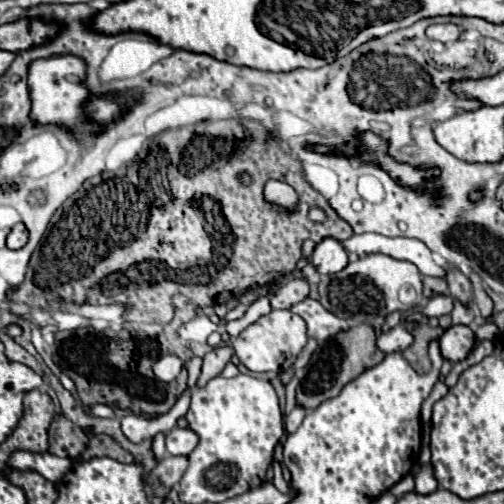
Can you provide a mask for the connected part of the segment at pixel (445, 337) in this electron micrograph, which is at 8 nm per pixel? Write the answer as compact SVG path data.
M450 326L440 336L438 342L440 342L440 352L446 360L460 362L470 354L474 346L474 334L468 326Z

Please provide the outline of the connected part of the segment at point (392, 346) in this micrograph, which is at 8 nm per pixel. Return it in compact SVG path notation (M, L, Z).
M400 322L396 328L388 330L388 332L382 332L378 336L378 348L386 354L390 352L404 352L410 344L412 344L412 334L408 332L406 328L406 322Z

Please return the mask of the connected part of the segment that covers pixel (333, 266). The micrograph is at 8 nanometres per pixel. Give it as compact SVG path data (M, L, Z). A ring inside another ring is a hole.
M324 238L320 244L316 244L310 262L320 274L336 274L348 264L348 254L338 240Z

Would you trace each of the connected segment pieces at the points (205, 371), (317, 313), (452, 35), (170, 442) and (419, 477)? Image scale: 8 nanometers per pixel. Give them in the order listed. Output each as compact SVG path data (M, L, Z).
M216 346L212 348L212 352L208 352L204 356L204 364L202 364L202 374L198 378L198 386L206 386L206 382L210 382L214 376L218 376L224 366L230 362L230 358L234 356L234 348L232 346Z
M302 300L290 308L294 314L298 314L308 328L308 336L316 340L326 340L338 330L346 330L346 322L334 314L330 314L318 300Z
M432 24L428 30L426 30L426 36L432 38L432 40L438 40L438 42L452 42L452 40L458 40L460 38L460 28L454 26L454 24Z
M174 428L166 434L166 450L172 456L188 456L198 444L198 436L188 428Z
M422 466L420 472L414 476L416 480L416 492L418 494L432 494L436 488L438 488L438 482L434 478L434 472L432 472L432 466Z

